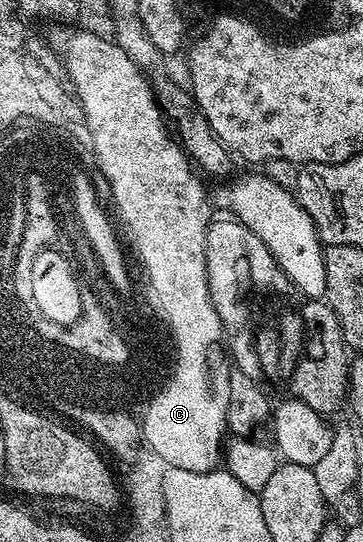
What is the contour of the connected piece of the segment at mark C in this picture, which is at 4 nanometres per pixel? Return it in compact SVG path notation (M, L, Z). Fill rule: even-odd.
M58 24L55 27L55 30L50 34L51 47L49 49L56 55L61 69L64 72L66 69L67 75L65 74L65 77L68 79L74 94L77 95L79 104L83 106L84 126L89 131L94 132L94 147L96 147L98 158L102 158L102 166L106 169L106 174L110 174L110 183L114 186L114 194L118 194L120 217L123 220L123 224L128 227L128 236L136 244L136 252L144 259L146 278L152 280L154 301L158 302L160 308L167 314L170 326L174 326L178 342L182 342L182 362L178 362L178 370L174 373L166 394L159 396L158 402L153 404L150 418L145 420L145 428L150 434L150 443L152 444L152 448L159 450L160 456L164 456L169 463L176 464L176 467L184 468L187 472L208 472L209 470L219 469L220 462L218 462L218 457L221 459L224 454L224 442L223 444L221 442L222 433L226 434L228 430L226 409L228 408L229 400L230 362L228 361L228 354L222 351L222 346L218 343L222 338L222 334L224 334L223 321L219 317L219 311L215 309L210 301L208 290L204 288L203 242L206 238L206 230L212 221L212 214L210 214L210 198L206 195L205 188L202 187L201 180L203 181L203 179L200 177L199 171L192 165L186 151L183 150L181 142L172 133L171 127L162 113L162 107L158 104L155 87L152 85L152 82L150 86L149 80L146 79L149 77L130 59L128 52L124 52L124 48L120 48L117 42L110 38L96 36L90 30L83 30L81 28L71 29L66 24Z

